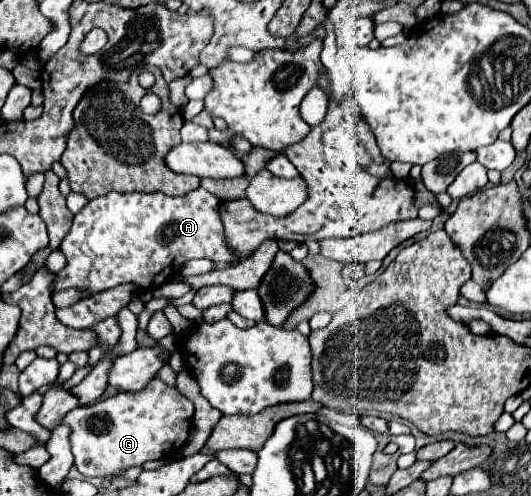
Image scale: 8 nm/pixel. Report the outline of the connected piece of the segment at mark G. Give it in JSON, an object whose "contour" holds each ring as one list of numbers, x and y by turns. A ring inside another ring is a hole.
{"contour":[[155,378,141,392,121,392,91,406,79,406,65,416,71,426,71,446,77,470,87,478,121,476,131,466,177,454,191,430,193,404,177,390]]}

